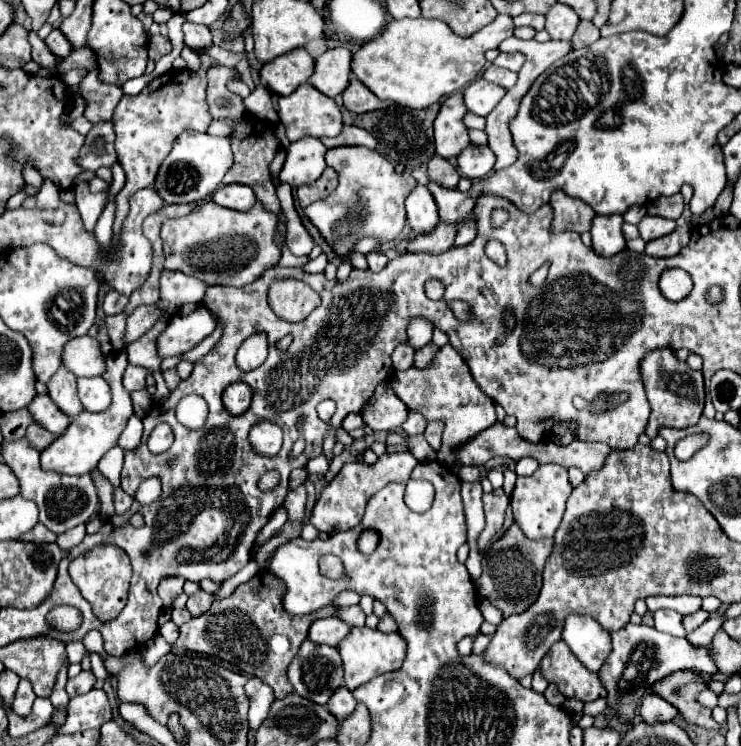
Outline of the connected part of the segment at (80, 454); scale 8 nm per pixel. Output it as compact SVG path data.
M111 351L107 355L107 365L105 365L105 371L103 371L101 377L111 387L111 397L113 397L111 405L101 413L91 413L91 411L79 413L71 421L67 431L63 435L59 435L47 449L43 449L41 467L45 471L53 471L53 473L59 473L59 475L85 475L93 467L97 467L99 459L117 443L127 419L133 415L131 395L123 389L123 383L121 383L121 377L123 377L123 371L125 371L127 365L129 365L129 361L127 361L125 351Z

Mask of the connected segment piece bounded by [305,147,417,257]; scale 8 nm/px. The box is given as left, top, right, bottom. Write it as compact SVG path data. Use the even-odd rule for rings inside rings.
M333 147L327 151L325 161L337 171L339 185L325 199L311 203L305 209L305 215L321 231L335 253L347 257L355 241L365 235L377 237L379 243L393 241L405 225L403 203L417 185L415 179L411 175L397 175L393 163L385 155L367 147Z

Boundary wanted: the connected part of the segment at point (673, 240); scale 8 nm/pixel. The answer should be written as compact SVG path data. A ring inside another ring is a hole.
M685 223L685 225L677 227L673 233L649 241L645 247L645 253L651 257L673 257L687 243L689 243L689 225Z

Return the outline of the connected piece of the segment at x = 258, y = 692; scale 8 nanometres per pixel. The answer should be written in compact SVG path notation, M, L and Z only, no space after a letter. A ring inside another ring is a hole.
M251 677L245 685L245 693L249 697L249 717L247 717L249 727L259 729L259 725L263 723L263 719L269 713L269 705L275 701L273 691L269 685L259 681L257 677Z

